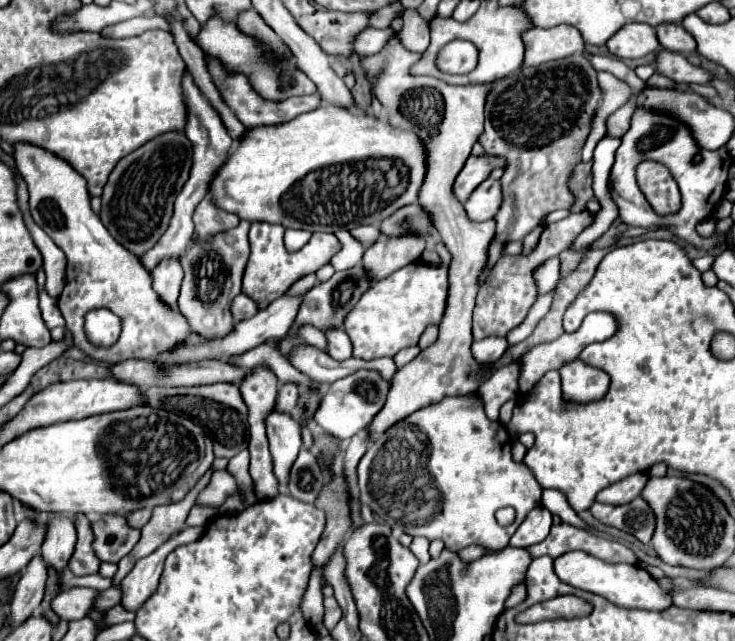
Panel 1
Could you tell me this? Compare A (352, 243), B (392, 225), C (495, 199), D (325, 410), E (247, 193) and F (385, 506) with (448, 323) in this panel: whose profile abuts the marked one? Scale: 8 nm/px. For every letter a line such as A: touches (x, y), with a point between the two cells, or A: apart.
A: apart
B: touches (428, 215)
C: touches (472, 220)
D: touches (382, 406)
E: touches (423, 150)
F: touches (422, 408)

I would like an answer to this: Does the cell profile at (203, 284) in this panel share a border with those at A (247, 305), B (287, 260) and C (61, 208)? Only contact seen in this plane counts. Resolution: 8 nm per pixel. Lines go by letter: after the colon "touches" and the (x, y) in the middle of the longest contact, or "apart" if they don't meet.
A: touches (229, 307)
B: touches (243, 274)
C: touches (185, 318)

